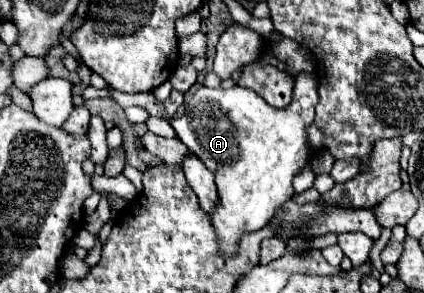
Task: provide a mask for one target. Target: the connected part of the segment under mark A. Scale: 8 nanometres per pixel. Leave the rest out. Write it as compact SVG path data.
M308 73L298 75L292 101L284 109L266 105L266 101L260 99L260 95L238 85L230 89L200 87L186 103L184 115L180 119L170 121L170 125L176 129L176 137L216 175L220 205L210 213L210 219L218 233L218 245L224 255L232 255L236 251L238 239L244 233L252 233L266 227L266 223L274 217L276 209L294 195L292 179L310 159L306 127L310 127L314 121L314 107L318 103L316 85L318 81L314 75Z

